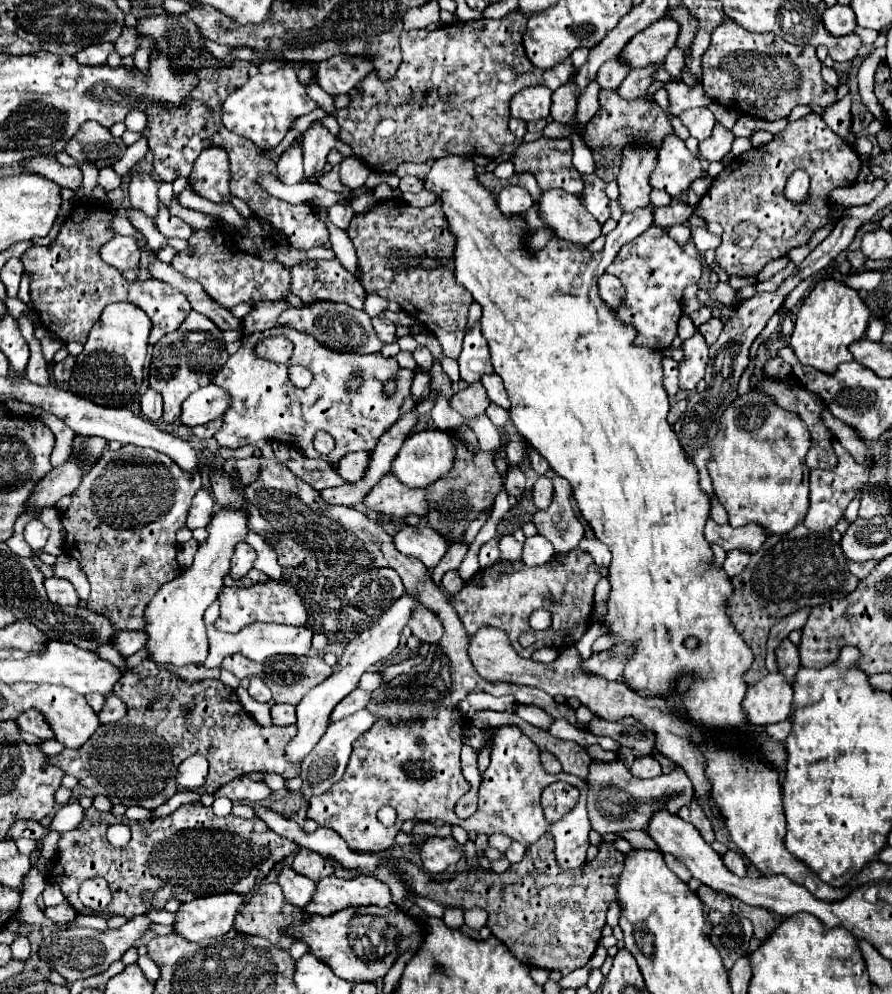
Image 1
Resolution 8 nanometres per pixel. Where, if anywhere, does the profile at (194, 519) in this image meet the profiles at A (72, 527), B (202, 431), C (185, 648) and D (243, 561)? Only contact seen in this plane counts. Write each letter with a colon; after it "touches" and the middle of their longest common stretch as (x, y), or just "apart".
A: touches (191, 504)
B: apart
C: touches (210, 515)
D: apart

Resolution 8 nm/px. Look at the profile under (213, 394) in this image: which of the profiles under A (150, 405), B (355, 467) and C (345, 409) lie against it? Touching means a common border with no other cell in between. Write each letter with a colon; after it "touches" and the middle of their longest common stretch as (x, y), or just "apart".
A: apart
B: apart
C: touches (226, 392)

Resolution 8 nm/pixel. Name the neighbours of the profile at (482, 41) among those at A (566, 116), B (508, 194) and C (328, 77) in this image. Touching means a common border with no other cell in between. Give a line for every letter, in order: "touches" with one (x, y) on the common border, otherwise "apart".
A: touches (564, 84)
B: apart
C: touches (359, 81)

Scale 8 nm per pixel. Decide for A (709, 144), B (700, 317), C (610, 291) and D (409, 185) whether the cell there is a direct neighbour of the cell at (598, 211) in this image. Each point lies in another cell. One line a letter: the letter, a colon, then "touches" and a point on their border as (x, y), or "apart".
A: apart
B: apart
C: apart
D: apart

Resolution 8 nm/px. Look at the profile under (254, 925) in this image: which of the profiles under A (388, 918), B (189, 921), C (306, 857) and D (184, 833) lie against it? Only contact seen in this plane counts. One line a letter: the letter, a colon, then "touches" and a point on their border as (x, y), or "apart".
A: touches (292, 925)
B: touches (236, 912)
C: apart
D: touches (255, 888)

